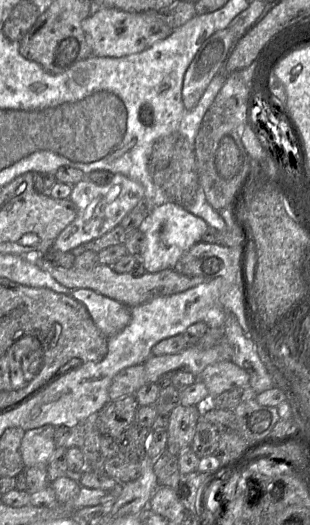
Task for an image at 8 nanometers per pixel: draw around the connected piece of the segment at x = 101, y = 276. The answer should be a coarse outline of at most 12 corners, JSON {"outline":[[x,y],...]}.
{"outline":[[24,257],[70,290],[87,288],[129,308],[205,280],[174,268],[135,277],[111,266],[63,268]]}

